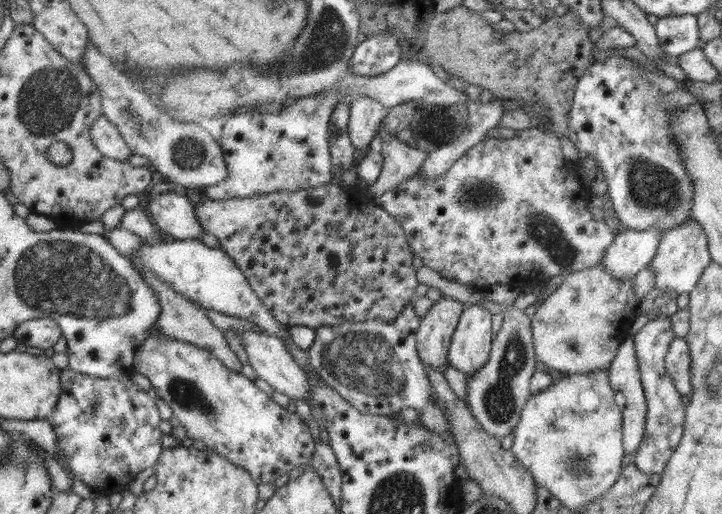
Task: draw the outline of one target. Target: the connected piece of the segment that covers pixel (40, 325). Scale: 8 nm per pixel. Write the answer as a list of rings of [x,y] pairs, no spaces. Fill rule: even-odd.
[[[38,318],[22,322],[16,326],[14,338],[16,343],[26,347],[38,347],[44,351],[53,348],[59,338],[63,336],[55,320]]]

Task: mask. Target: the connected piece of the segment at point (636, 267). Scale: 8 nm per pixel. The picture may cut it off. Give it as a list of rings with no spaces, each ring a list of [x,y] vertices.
[[[655,226],[651,230],[627,229],[618,233],[599,264],[613,278],[633,278],[652,260],[661,234]]]

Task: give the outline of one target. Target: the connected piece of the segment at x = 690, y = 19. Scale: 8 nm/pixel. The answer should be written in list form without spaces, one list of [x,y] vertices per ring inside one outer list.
[[[694,14],[670,15],[659,18],[655,31],[662,48],[670,56],[694,50],[700,42],[698,21]]]

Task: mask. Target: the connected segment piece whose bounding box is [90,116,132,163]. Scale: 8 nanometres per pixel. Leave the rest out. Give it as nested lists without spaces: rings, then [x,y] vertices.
[[[104,116],[91,126],[90,136],[94,146],[105,157],[124,163],[132,153],[119,130]]]

